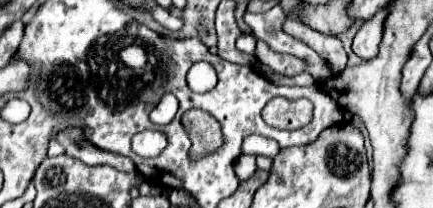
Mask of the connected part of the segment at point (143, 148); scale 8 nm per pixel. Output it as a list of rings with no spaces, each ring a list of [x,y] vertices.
[[[147,130],[147,132],[139,132],[133,136],[133,152],[139,156],[157,156],[167,140],[167,136],[157,132],[157,130]]]

